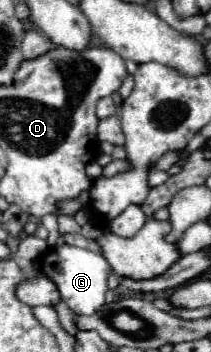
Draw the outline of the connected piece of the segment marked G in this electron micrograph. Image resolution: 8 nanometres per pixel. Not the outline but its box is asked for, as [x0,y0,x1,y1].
[41,245,111,315]

